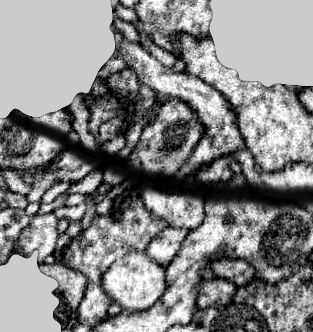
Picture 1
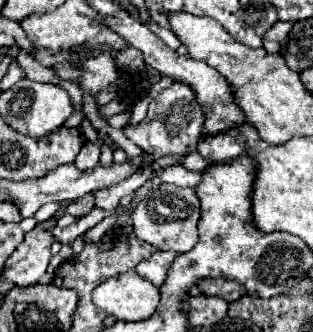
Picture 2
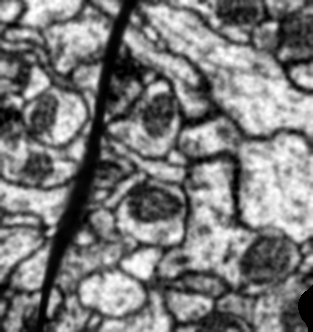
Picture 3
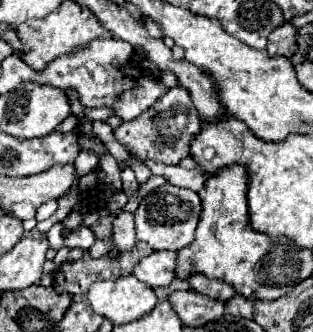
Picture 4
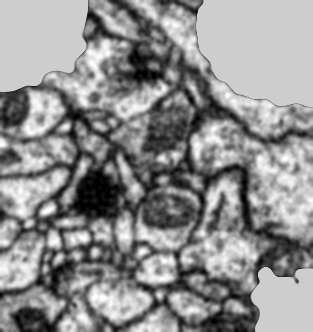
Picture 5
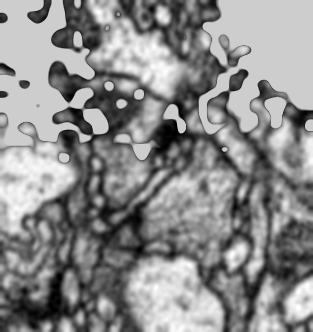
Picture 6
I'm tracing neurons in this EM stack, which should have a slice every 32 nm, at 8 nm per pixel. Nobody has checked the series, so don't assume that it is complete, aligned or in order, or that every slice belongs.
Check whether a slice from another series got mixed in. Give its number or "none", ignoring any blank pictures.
6

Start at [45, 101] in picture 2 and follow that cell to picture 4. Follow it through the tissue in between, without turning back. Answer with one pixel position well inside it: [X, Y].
[31, 112]

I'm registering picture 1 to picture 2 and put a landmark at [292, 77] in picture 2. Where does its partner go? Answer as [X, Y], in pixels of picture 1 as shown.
[287, 93]

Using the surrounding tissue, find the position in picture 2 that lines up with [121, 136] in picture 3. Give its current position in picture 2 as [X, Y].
[133, 140]

